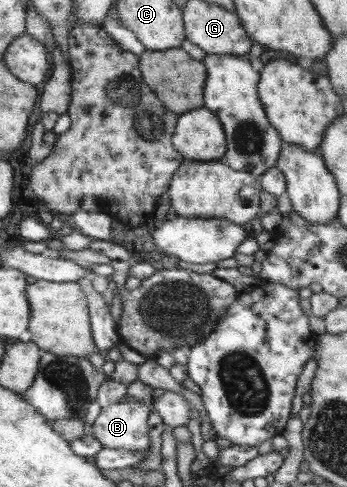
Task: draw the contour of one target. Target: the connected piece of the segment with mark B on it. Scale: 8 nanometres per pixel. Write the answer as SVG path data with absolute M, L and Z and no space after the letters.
M125 396L117 404L102 408L94 421L92 433L107 448L149 450L147 410L146 402Z

